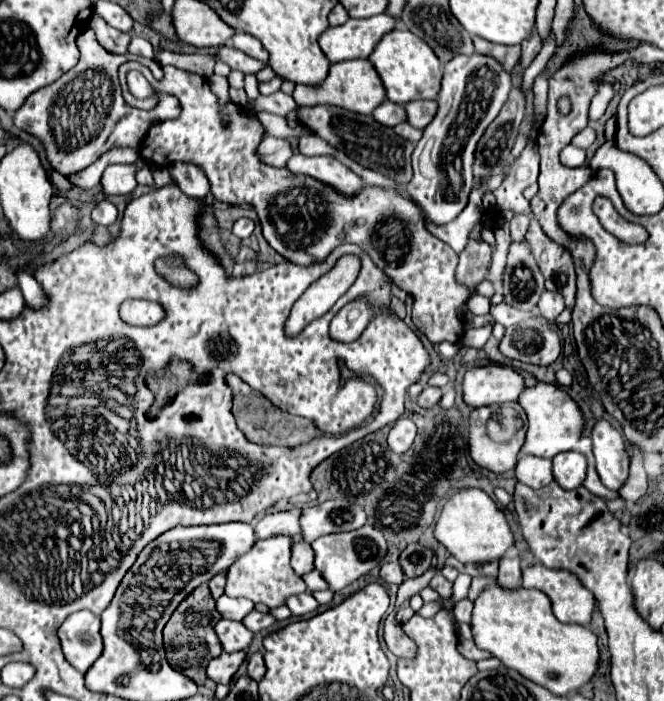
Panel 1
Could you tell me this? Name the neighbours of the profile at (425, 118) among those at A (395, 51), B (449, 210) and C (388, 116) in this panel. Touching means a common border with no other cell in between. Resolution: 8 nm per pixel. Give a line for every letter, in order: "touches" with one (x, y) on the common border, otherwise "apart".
A: touches (420, 99)
B: touches (434, 115)
C: touches (406, 113)

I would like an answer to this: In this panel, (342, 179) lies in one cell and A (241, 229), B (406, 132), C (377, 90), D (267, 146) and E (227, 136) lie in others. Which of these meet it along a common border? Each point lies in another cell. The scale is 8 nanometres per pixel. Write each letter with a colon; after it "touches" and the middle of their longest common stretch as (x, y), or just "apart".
A: apart
B: apart
C: apart
D: touches (288, 160)
E: touches (324, 184)

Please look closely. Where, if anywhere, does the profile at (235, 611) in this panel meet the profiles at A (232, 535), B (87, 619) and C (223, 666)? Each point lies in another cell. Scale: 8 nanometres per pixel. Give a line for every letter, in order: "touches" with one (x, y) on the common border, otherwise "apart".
A: apart
B: apart
C: apart

